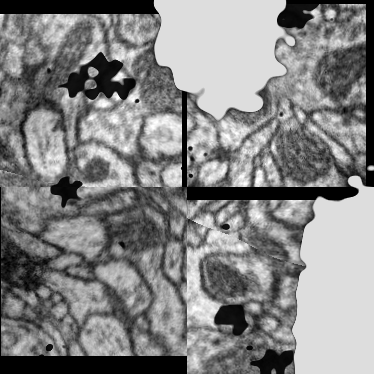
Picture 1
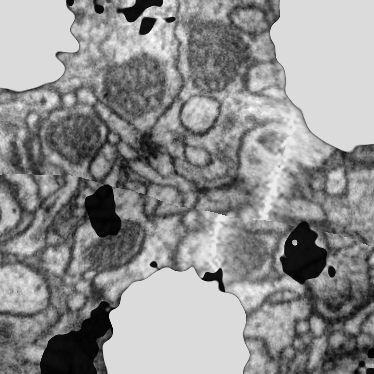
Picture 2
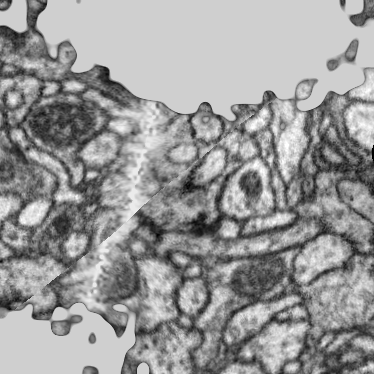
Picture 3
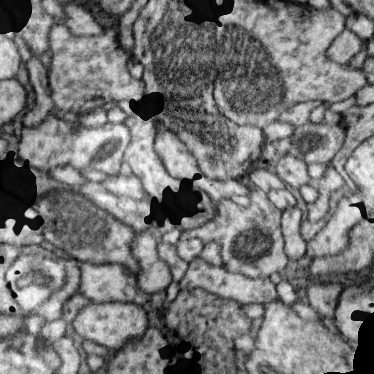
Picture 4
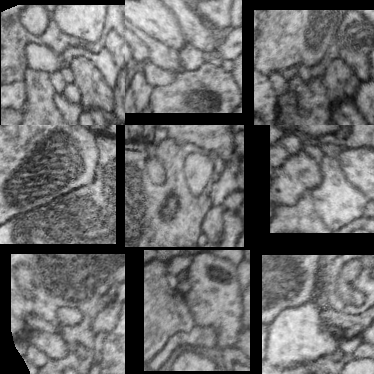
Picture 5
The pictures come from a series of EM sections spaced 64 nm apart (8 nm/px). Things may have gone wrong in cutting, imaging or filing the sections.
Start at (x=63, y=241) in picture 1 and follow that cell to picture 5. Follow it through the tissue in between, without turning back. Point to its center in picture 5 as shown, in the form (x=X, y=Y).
(x=298, y=335)

